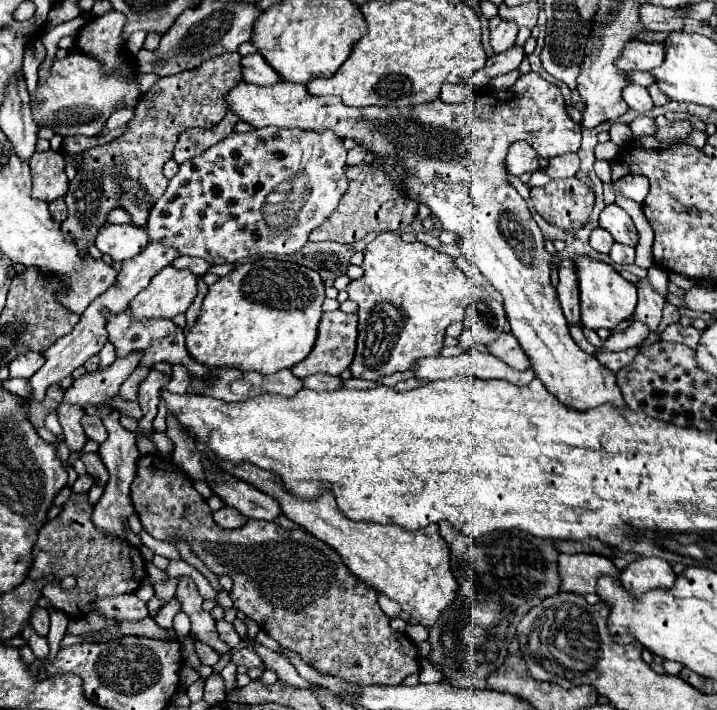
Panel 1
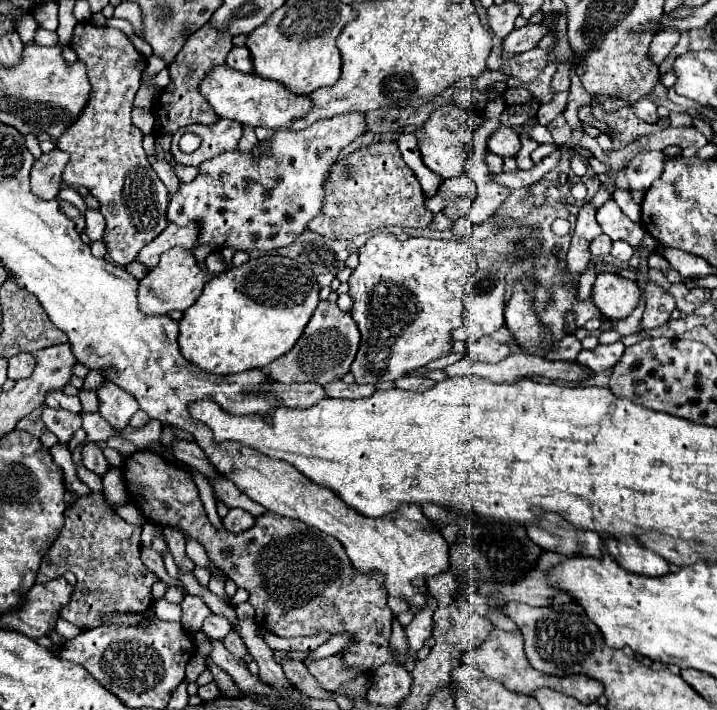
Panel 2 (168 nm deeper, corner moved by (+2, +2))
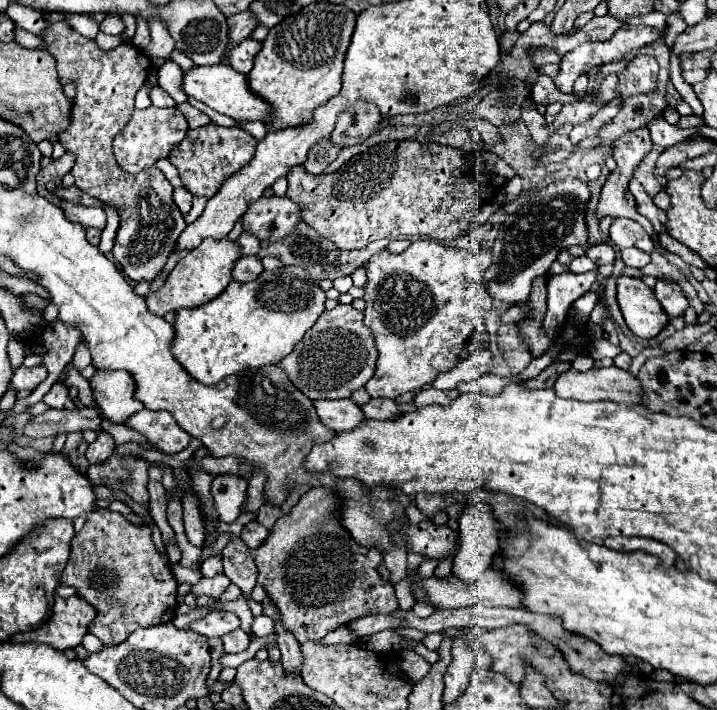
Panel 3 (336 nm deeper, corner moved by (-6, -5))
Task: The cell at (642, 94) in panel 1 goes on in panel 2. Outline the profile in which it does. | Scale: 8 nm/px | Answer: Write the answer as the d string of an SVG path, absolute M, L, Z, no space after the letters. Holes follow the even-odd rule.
M640 99L638 103L632 105L634 107L634 113L646 121L646 123L658 123L658 113L656 113L656 103L652 101L646 101L646 99Z

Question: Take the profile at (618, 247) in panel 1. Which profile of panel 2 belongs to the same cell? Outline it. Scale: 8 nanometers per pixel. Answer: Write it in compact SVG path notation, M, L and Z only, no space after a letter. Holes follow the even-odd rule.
M614 241L614 245L612 245L612 253L610 253L614 259L618 259L618 261L630 261L630 257L634 255L634 249L626 243L626 241Z

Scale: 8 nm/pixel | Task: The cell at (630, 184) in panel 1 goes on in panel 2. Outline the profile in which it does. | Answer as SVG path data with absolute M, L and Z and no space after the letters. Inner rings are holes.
M662 151L638 153L626 169L630 191L648 191L648 187L662 175L666 155Z

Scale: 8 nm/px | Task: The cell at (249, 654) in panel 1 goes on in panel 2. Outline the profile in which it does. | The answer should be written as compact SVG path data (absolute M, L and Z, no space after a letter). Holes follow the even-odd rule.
M230 631L222 643L224 643L224 647L226 647L234 657L244 657L246 651L248 651L246 645L244 645L244 641L240 639L240 635L238 635L236 631Z

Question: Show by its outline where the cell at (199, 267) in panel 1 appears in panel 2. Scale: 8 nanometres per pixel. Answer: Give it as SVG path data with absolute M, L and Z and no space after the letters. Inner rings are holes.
M210 253L210 255L206 257L206 267L208 267L208 271L210 271L212 275L220 275L222 271L226 271L226 261L222 259L220 253Z

